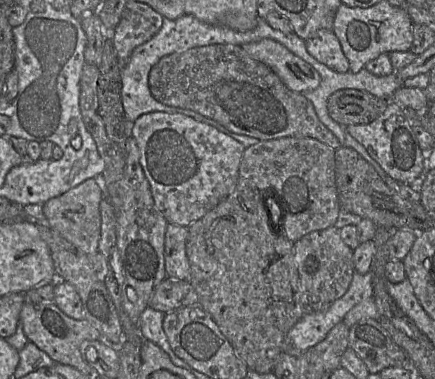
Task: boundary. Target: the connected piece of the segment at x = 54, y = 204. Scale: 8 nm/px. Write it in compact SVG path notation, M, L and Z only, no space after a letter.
M100 178L87 179L43 204L47 224L86 255L97 253L101 230L100 201L103 196L104 187Z

